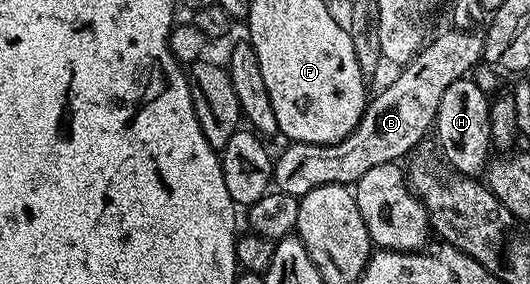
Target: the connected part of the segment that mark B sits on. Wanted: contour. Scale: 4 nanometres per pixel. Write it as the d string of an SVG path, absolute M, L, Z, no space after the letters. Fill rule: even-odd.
M450 30L441 32L435 40L432 38L400 70L403 72L376 99L374 96L368 102L357 129L349 137L325 145L288 142L273 163L274 186L286 194L301 197L321 185L353 185L377 165L399 163L402 155L409 154L434 128L441 93L453 81L470 76L482 60L482 34L474 30Z

